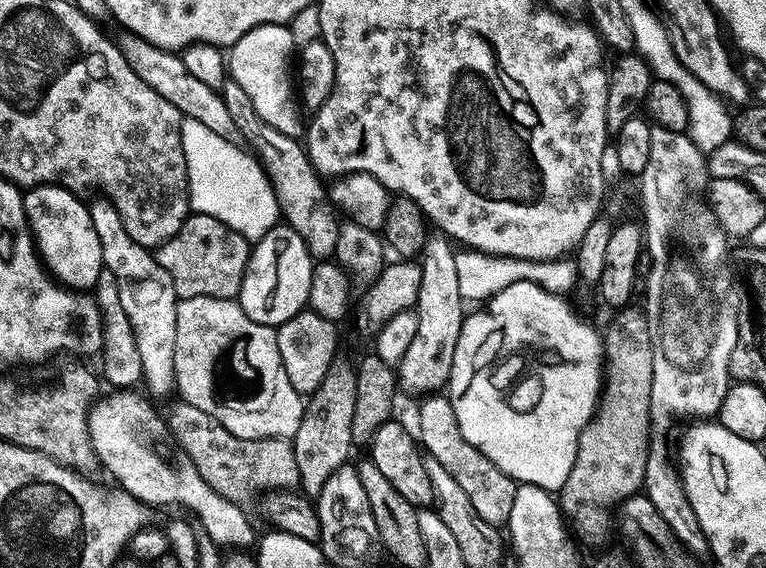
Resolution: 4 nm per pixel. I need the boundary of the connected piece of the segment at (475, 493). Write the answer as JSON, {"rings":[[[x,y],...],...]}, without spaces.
{"rings":[[[433,394],[425,397],[420,406],[420,432],[418,440],[423,451],[442,465],[442,470],[458,482],[458,487],[470,498],[470,506],[474,506],[474,514],[482,518],[490,526],[503,529],[510,518],[510,510],[514,510],[514,494],[517,481],[506,475],[482,450],[470,446],[462,438],[462,430],[458,426],[458,418],[454,418],[454,406],[451,399],[444,394]]]}

